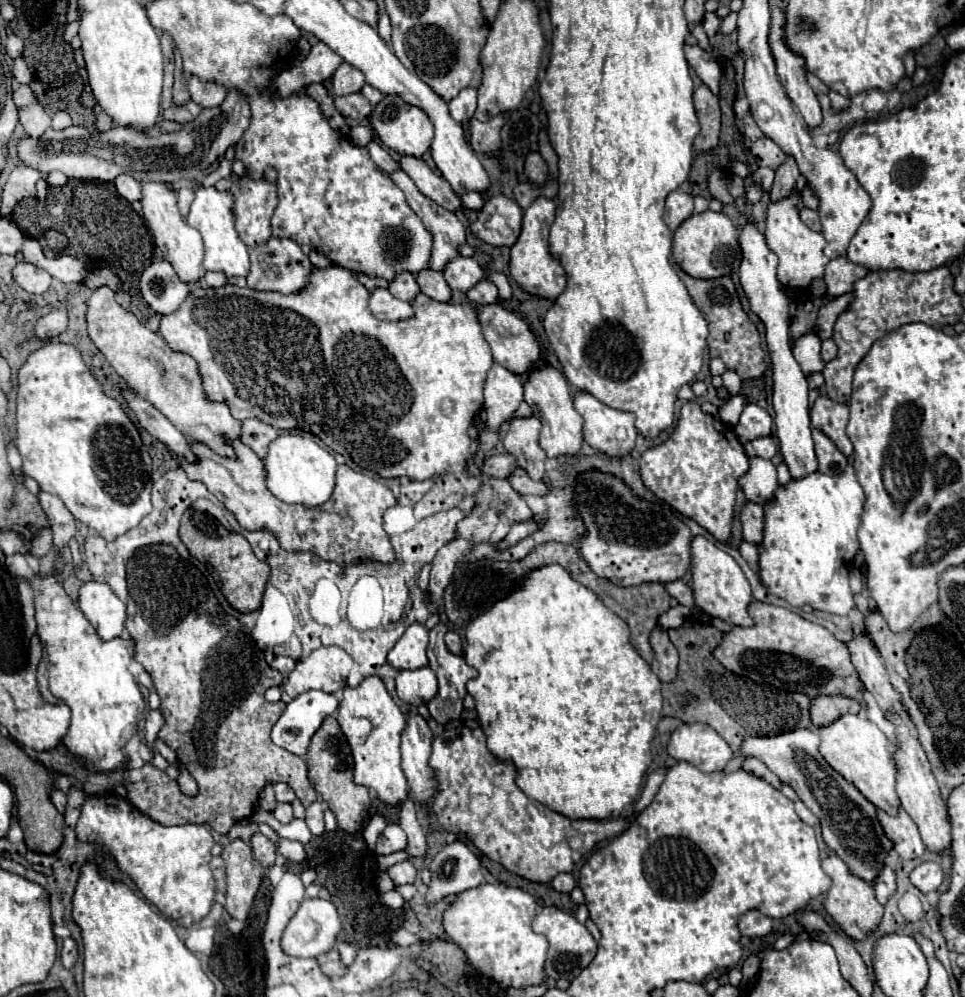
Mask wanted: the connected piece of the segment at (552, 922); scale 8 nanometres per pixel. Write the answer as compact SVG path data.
M543 907L543 911L535 917L533 921L533 929L543 933L549 941L549 951L547 951L547 961L545 961L545 973L551 979L573 979L577 977L587 965L589 961L595 957L597 953L597 941L593 939L593 935L587 931L585 925L581 925L573 915L557 909L557 907Z

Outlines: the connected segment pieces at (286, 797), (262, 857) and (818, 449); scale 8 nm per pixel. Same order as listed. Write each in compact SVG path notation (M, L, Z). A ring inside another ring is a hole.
M277 783L275 785L275 795L277 795L277 801L291 803L295 799L295 791L287 783Z
M255 833L251 837L251 847L253 847L255 859L261 865L273 865L275 863L275 843L269 837L265 837L261 833Z
M811 429L813 431L813 441L815 441L815 453L817 453L817 461L819 461L819 471L821 473L843 473L847 467L847 459L845 455L835 447L835 443L819 429Z

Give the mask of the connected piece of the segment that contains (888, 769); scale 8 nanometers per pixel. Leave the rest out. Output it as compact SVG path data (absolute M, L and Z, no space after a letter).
M863 713L839 717L833 725L815 731L821 737L819 749L825 761L837 773L841 773L849 783L853 783L877 809L889 815L897 815L901 801L895 791L895 781L897 781L897 765L893 761L895 745L887 739L887 735L875 723L871 723Z

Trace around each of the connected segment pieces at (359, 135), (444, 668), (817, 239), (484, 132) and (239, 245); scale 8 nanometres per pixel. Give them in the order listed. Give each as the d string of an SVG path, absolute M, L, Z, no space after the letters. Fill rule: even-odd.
M353 127L351 129L351 133L349 133L349 137L351 137L351 141L355 143L355 145L367 145L371 139L373 139L373 135L371 135L371 131L367 129L367 127Z
M437 623L437 625L429 631L431 641L429 641L429 649L427 649L429 667L435 671L435 675L437 675L437 679L439 679L439 691L437 691L437 695L427 703L427 707L429 707L429 711L431 711L431 717L433 717L437 723L443 723L443 725L445 725L447 721L459 719L459 715L461 715L461 711L463 711L463 699L465 699L465 695L467 695L465 685L467 685L469 679L477 677L477 671L475 671L473 667L469 667L463 657L453 655L453 653L445 647L445 641L443 641L445 633L447 633L447 625L445 625L445 623Z
M793 191L793 195L789 195L777 203L771 203L767 207L767 229L765 229L767 245L779 257L777 279L785 289L809 287L813 277L823 277L823 269L829 263L829 259L823 255L823 247L825 247L823 235L811 231L799 219L799 201L801 201L801 195L797 191Z
M501 115L493 117L489 121L471 119L469 121L469 131L471 131L469 143L471 143L471 147L479 153L497 153L499 145L501 145L501 139L499 139L501 127L503 127Z
M193 181L195 199L191 203L191 211L187 217L187 223L197 229L205 243L205 257L203 267L211 271L223 271L227 277L247 277L249 273L249 253L247 245L241 241L235 229L235 215L233 215L233 203L235 197L229 191L217 191L215 187L203 187L199 181Z

